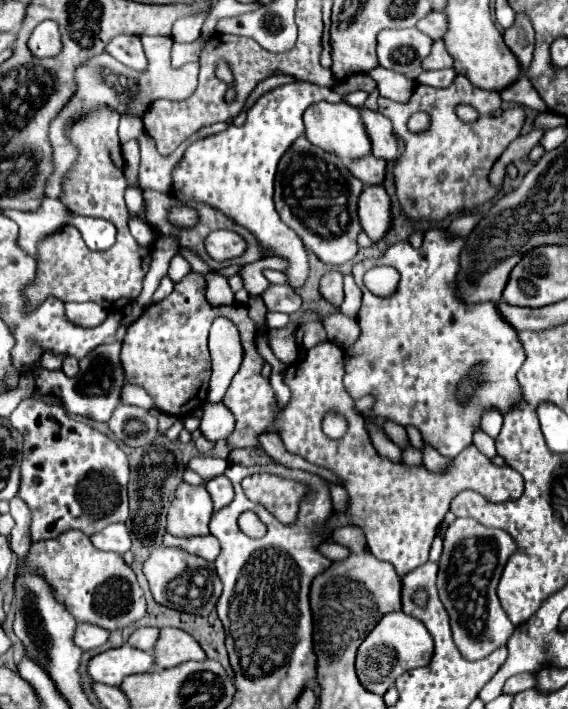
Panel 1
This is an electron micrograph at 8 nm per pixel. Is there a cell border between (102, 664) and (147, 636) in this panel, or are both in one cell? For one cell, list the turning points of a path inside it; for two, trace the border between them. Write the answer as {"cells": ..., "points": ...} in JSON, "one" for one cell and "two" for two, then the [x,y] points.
{"cells":"two","points":[[127,642],[128,644],[130,644],[130,646],[133,646],[134,648],[139,648],[140,650],[145,650],[146,652],[152,652]]}

